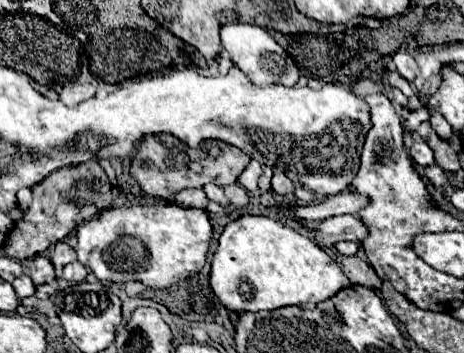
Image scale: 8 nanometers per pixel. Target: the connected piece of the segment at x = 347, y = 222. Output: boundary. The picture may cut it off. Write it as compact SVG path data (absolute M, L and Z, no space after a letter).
M337 215L323 219L313 231L313 239L319 247L331 247L337 241L361 241L365 235L367 229L357 215Z

